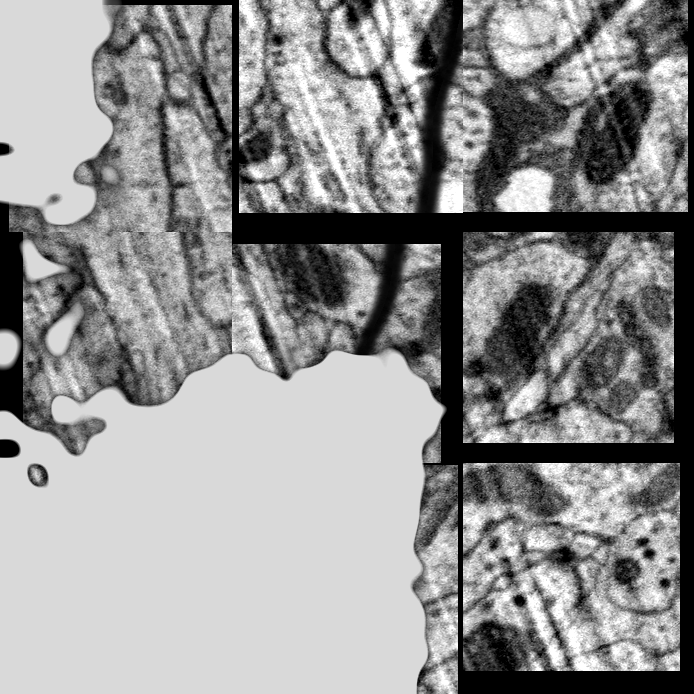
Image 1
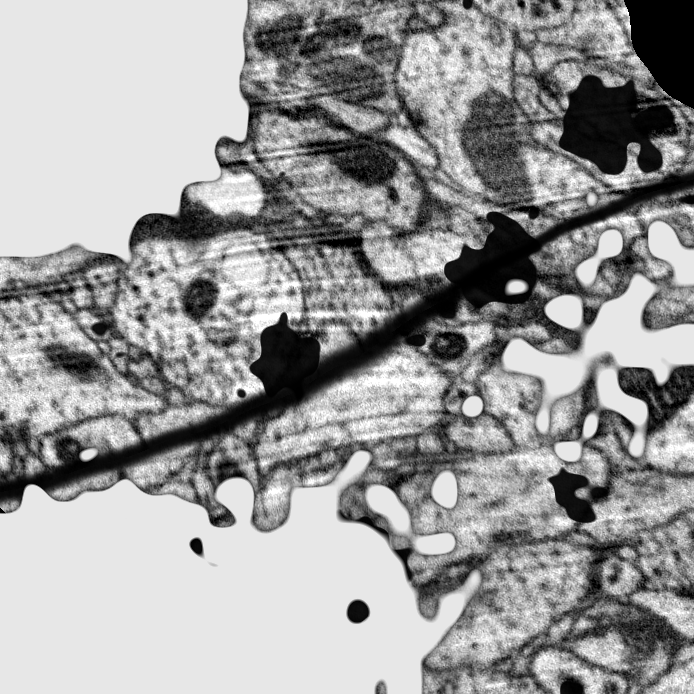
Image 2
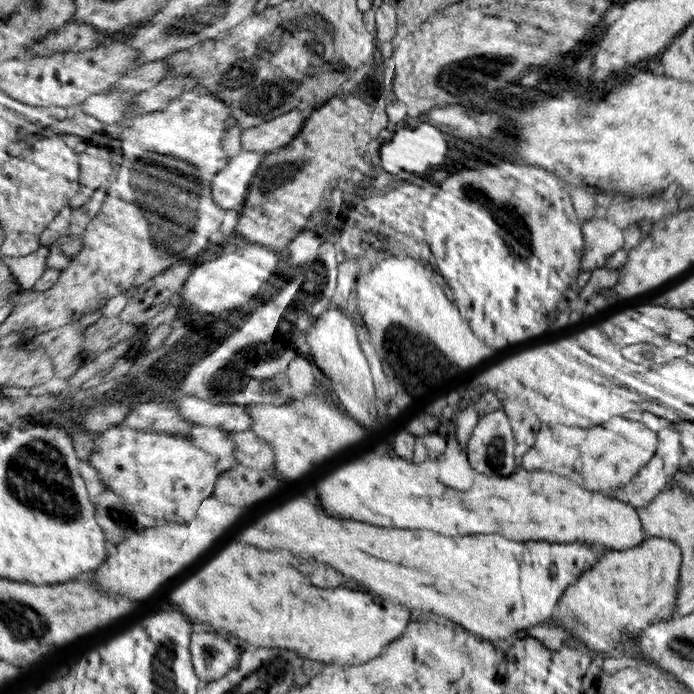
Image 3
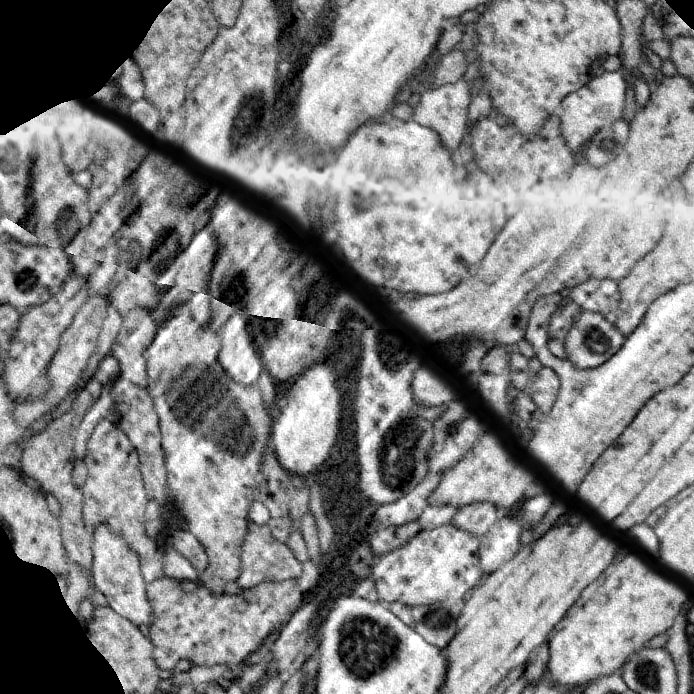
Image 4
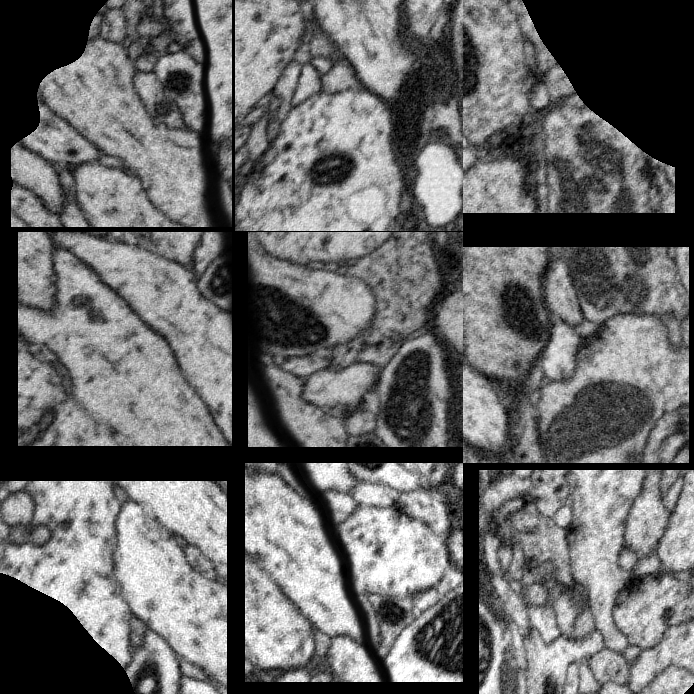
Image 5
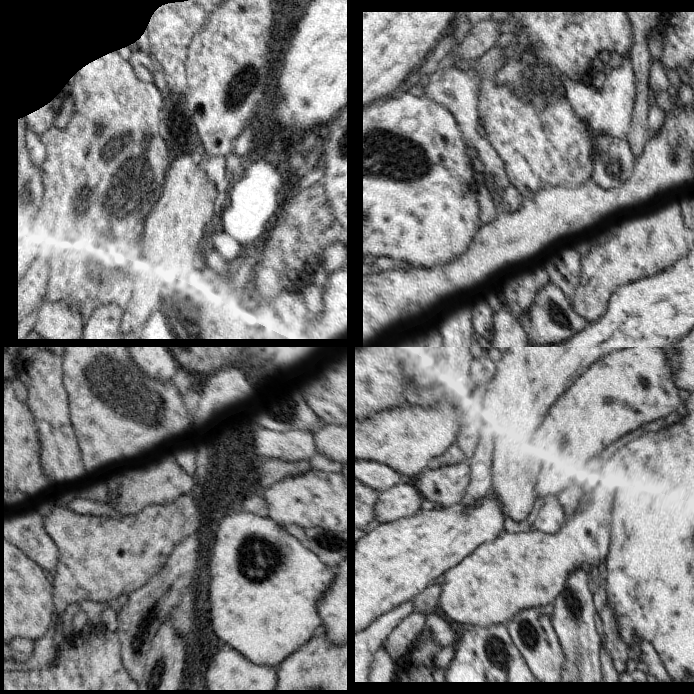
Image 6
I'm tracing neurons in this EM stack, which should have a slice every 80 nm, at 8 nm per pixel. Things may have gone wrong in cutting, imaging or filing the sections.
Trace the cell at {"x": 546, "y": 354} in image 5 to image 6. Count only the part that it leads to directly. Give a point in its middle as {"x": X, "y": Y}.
{"x": 151, "y": 354}

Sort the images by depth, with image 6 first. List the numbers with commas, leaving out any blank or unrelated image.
6, 4, 3, 5, 2, 1

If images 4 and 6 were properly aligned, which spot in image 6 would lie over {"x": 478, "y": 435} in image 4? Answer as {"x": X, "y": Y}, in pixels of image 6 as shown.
{"x": 380, "y": 408}

